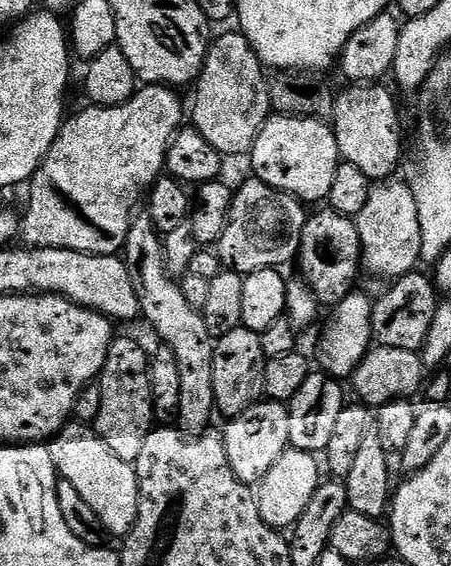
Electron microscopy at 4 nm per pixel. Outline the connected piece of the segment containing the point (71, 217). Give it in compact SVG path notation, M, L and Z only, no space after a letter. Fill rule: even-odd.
M145 85L136 91L127 102L123 105L115 105L114 107L99 107L96 105L86 106L86 111L81 111L78 115L73 115L64 120L61 124L61 131L55 137L55 141L51 145L51 149L46 153L45 159L41 162L40 167L34 173L29 187L29 208L26 209L25 215L21 219L21 230L19 239L26 247L58 247L59 249L71 249L79 253L87 253L88 255L117 255L122 250L127 241L127 233L131 229L135 218L134 212L138 210L137 202L142 202L143 196L146 194L147 188L162 178L163 172L166 170L165 155L169 151L169 146L178 131L181 130L187 119L187 107L181 104L181 99L176 90L164 85Z

